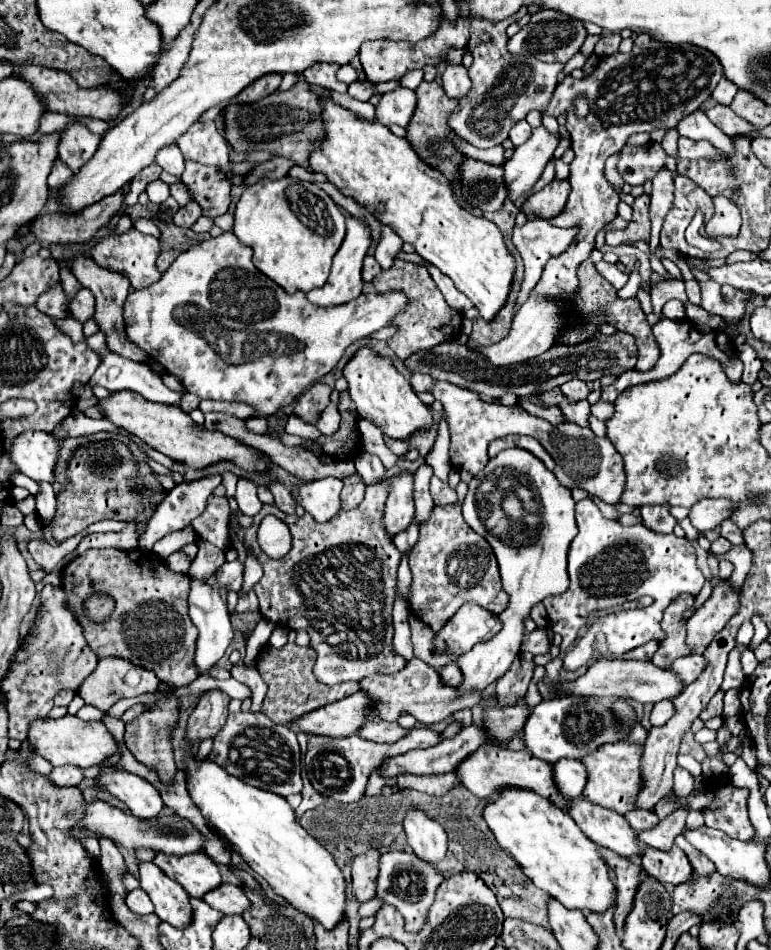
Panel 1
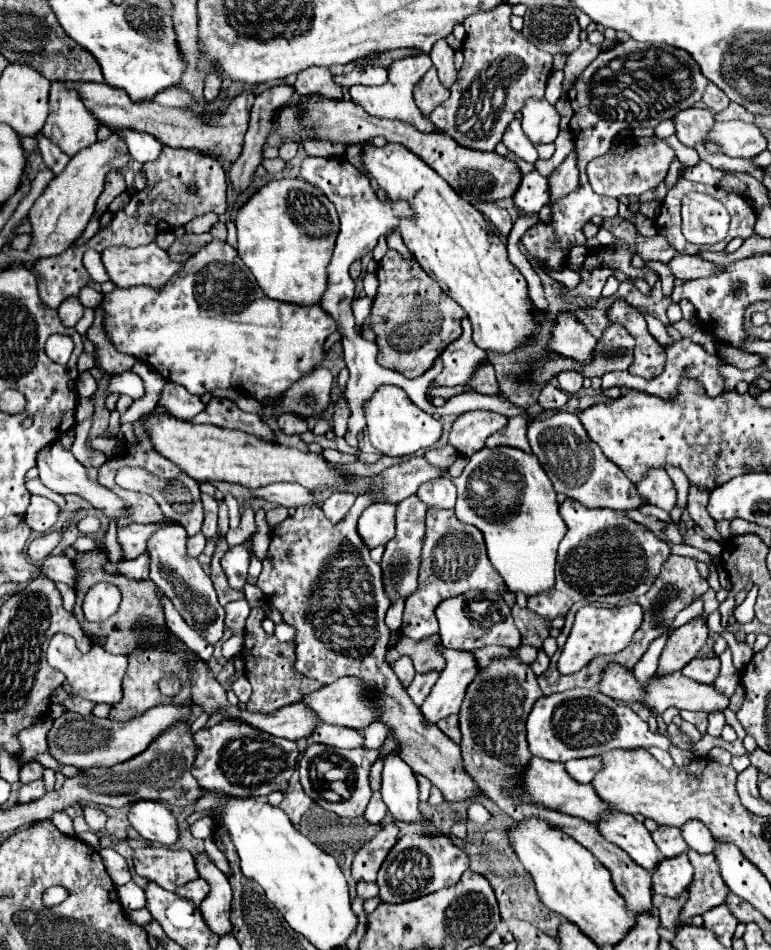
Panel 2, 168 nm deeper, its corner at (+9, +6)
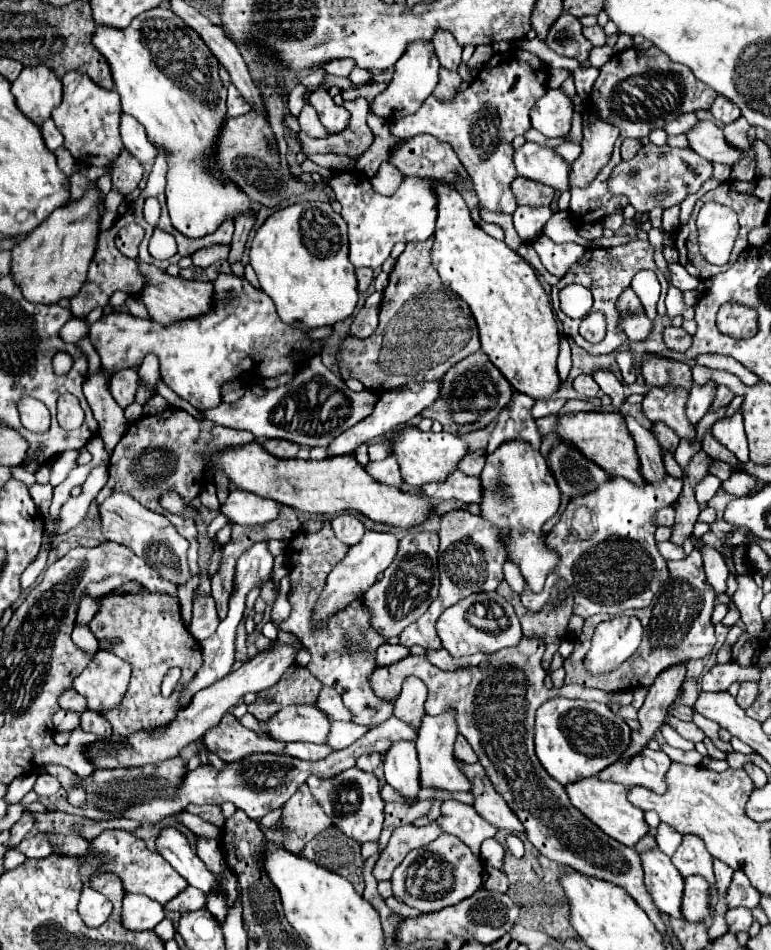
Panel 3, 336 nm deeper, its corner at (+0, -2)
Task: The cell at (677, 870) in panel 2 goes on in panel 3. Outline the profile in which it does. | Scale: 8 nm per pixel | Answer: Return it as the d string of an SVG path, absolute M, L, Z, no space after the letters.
M691 875L685 879L685 893L683 893L683 915L687 921L709 923L709 883L699 875Z

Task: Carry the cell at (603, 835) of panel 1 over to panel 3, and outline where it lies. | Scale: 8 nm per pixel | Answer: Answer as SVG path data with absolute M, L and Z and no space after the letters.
M655 849L641 853L645 869L645 887L655 903L655 907L675 919L685 919L681 915L681 895L683 895L683 877L671 859Z

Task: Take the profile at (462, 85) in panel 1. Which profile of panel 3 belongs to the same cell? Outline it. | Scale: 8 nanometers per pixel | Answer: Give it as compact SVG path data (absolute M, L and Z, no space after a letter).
M437 31L437 35L433 37L433 45L443 67L457 69L461 65L463 47L453 39L453 35L449 35L449 31Z

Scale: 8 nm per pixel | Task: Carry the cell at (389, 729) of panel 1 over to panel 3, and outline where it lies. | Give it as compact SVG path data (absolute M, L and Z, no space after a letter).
M287 743L285 745L285 755L303 759L303 761L319 761L325 759L333 749L327 745L313 745L313 743Z

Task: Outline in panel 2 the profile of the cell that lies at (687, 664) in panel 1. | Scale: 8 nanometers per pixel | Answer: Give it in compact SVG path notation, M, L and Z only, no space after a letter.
M698 655L696 659L692 659L692 661L682 669L682 673L684 673L686 677L698 681L698 683L712 683L712 681L716 679L716 675L718 675L718 669L720 669L720 659L718 659L716 655L710 657L710 659Z

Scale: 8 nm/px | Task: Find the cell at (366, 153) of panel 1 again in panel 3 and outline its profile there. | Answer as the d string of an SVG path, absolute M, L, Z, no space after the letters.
M437 185L437 199L439 217L431 259L443 285L471 307L479 327L481 349L511 387L531 399L549 399L561 387L555 367L559 355L559 327L549 295L539 283L537 273L503 241L493 239L473 223L459 191Z

